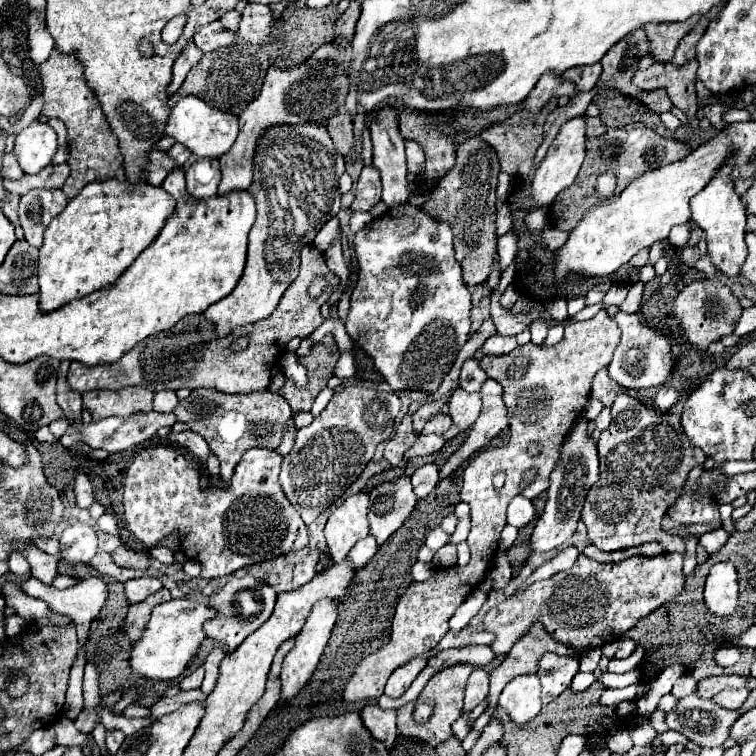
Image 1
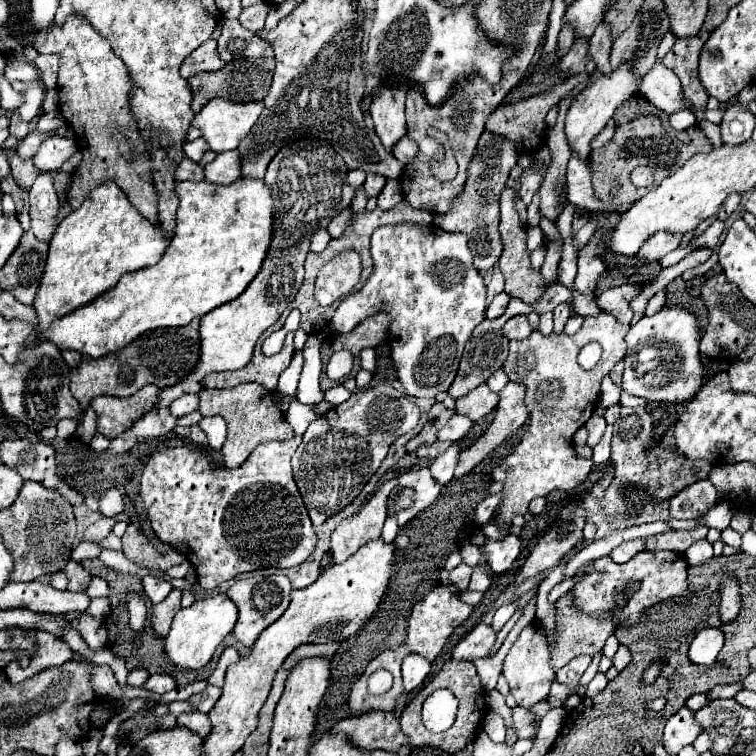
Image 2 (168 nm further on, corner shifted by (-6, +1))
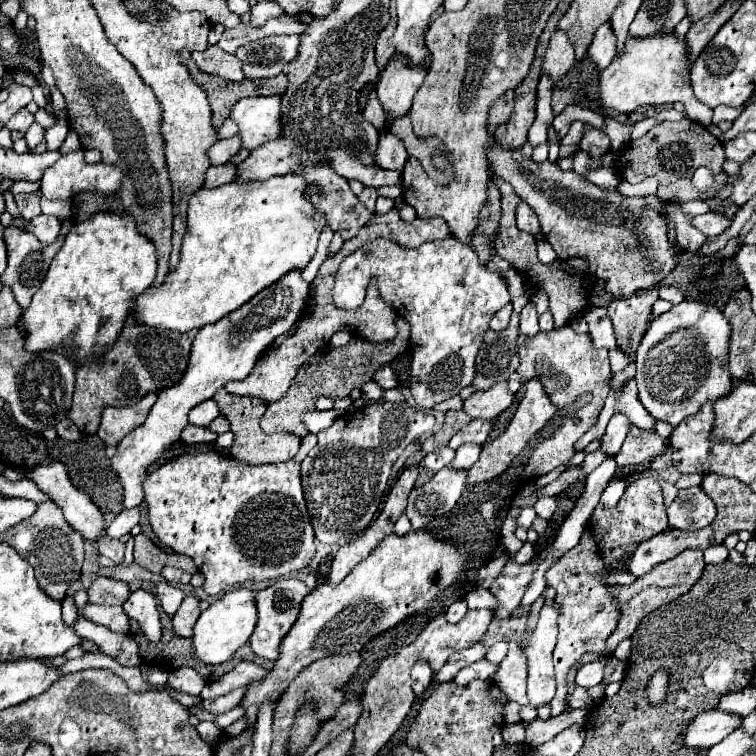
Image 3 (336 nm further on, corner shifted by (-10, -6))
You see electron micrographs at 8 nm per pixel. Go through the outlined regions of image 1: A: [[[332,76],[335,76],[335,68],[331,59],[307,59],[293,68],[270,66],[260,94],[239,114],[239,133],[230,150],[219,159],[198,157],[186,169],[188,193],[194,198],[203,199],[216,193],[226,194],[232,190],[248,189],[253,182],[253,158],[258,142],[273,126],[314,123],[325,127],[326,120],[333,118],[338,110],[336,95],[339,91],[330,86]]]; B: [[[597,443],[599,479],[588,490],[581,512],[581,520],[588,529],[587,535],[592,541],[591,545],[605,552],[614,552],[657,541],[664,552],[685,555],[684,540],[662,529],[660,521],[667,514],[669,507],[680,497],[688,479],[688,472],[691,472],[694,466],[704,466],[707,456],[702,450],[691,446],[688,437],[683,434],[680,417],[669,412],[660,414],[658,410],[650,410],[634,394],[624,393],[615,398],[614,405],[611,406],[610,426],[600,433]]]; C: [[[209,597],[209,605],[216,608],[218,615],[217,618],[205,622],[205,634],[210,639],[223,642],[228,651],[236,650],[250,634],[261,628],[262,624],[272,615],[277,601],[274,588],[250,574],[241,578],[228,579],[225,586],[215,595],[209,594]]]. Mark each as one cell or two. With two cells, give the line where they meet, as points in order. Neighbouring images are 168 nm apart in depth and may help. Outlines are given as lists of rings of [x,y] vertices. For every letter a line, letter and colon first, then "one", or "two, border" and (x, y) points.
A: two, border (219, 159), (220, 181), (217, 192)
B: one
C: one

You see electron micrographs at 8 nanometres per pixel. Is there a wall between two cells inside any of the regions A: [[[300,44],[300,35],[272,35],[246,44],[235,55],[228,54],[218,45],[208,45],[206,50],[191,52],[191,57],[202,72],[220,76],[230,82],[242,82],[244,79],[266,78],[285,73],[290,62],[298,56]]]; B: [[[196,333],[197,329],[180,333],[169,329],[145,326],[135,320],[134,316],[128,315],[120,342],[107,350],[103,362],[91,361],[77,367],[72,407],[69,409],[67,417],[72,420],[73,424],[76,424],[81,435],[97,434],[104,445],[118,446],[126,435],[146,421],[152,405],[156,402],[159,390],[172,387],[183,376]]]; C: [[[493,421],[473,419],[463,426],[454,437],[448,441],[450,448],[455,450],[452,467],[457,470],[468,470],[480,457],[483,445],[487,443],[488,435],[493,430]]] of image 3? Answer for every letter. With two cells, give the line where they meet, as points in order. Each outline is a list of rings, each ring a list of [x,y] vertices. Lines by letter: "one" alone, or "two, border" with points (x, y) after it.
A: two, border (235, 54), (242, 66), (247, 78)
B: two, border (156, 393), (149, 391), (131, 405), (107, 406), (101, 413), (97, 433)
C: two, border (482, 445), (466, 442), (455, 451)

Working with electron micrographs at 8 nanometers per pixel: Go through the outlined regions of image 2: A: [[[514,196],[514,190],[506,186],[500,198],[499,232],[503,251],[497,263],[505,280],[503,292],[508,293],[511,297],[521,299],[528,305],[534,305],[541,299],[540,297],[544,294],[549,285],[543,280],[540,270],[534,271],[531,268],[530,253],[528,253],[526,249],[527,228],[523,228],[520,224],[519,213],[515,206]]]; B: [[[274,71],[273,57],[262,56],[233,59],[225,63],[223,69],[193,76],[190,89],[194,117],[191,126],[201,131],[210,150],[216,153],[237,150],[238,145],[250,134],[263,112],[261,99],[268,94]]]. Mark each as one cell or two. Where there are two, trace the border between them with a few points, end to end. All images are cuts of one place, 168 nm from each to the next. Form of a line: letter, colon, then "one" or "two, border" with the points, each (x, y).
A: one
B: two, border (260, 100), (234, 102), (221, 97), (215, 97), (205, 103), (194, 114)

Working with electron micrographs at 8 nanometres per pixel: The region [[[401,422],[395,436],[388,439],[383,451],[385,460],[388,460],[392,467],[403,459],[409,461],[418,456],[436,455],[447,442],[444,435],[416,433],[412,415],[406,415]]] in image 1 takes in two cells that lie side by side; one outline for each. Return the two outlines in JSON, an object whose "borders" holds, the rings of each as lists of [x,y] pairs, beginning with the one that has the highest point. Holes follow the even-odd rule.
{"borders":[[[[406,415],[401,422],[397,426],[395,436],[388,439],[383,451],[385,460],[388,460],[392,467],[404,459],[405,452],[416,443],[419,436],[419,433],[414,431],[412,415]]],[[[419,433],[418,440],[405,452],[404,459],[409,461],[418,456],[436,455],[446,442],[444,435]]]]}

